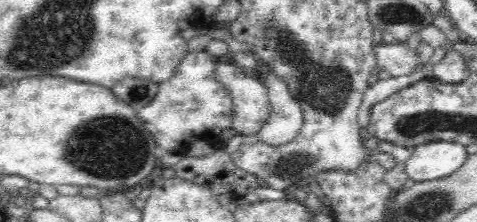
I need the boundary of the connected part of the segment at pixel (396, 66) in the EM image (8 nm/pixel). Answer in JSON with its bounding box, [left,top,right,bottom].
[373,40,422,78]

